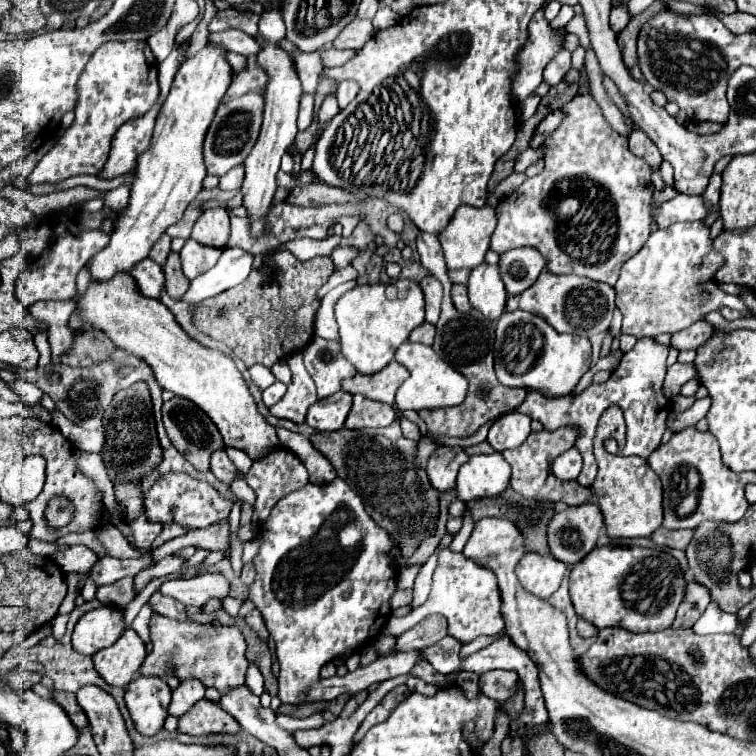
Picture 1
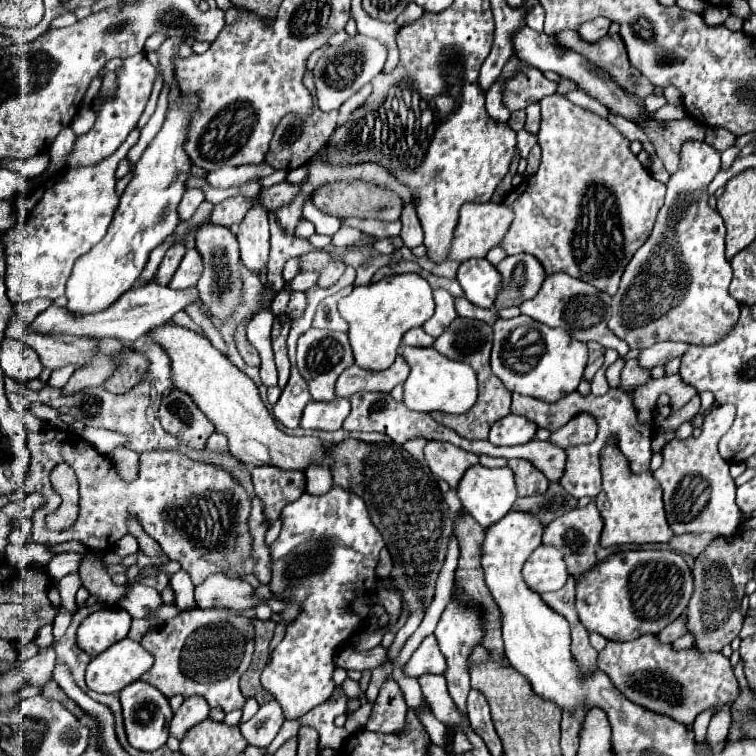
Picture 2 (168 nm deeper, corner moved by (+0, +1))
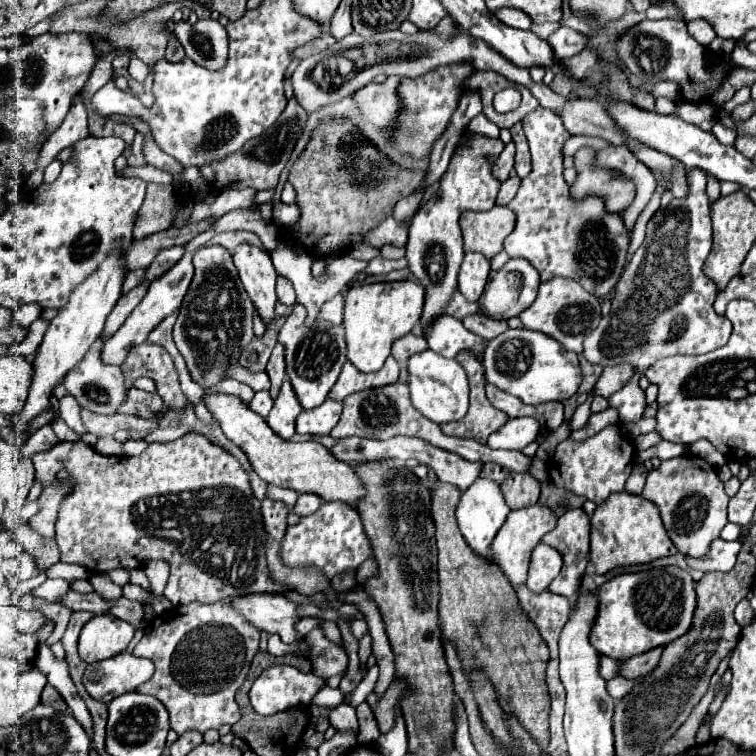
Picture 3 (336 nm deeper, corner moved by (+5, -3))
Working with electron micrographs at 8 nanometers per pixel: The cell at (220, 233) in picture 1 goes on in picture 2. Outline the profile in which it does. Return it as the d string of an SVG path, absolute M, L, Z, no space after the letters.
M204 223L196 231L196 249L204 259L204 273L198 281L200 301L210 309L210 313L218 319L226 319L238 303L240 297L240 273L238 273L238 239L228 227L220 227L214 223Z

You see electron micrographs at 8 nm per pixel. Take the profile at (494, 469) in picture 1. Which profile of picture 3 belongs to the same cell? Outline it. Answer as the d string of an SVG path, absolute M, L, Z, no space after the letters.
M477 479L463 495L457 507L457 521L459 521L459 529L465 537L465 541L471 545L471 549L475 551L475 555L479 555L481 559L495 563L493 559L493 551L491 551L491 541L497 535L497 531L501 529L501 525L505 523L507 515L509 515L509 507L501 495L501 489L495 481L491 479Z

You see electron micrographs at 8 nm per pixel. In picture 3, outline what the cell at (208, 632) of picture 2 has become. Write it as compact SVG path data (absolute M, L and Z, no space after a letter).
M229 601L189 603L183 607L173 607L147 623L145 635L133 651L137 657L151 659L155 665L153 677L141 683L137 691L153 695L165 705L165 709L169 711L171 729L177 735L183 735L183 731L205 733L209 729L219 729L221 725L235 725L241 719L235 693L249 673L249 665L259 649L259 637L261 631L247 619L243 619L243 615L239 615Z

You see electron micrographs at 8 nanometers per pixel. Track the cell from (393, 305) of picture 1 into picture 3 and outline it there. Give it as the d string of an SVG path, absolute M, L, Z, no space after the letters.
M415 281L351 287L345 295L345 319L343 319L347 339L347 359L363 373L379 371L391 353L393 341L411 333L411 329L419 323L423 301L425 289Z

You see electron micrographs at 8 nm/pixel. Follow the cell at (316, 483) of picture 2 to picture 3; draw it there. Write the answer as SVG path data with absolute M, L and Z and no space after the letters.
M309 493L299 495L299 499L297 499L295 507L293 507L293 513L299 515L299 517L307 517L307 515L315 513L317 507L321 507L321 503L323 503L323 501L319 501L317 495L309 495Z

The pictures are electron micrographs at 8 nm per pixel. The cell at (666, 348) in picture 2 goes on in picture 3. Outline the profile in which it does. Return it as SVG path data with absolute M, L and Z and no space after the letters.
M631 365L605 367L603 373L601 373L601 377L599 377L597 383L595 383L593 393L609 399L615 391L619 391L619 389L629 381L631 375L633 375L633 367L631 367Z

